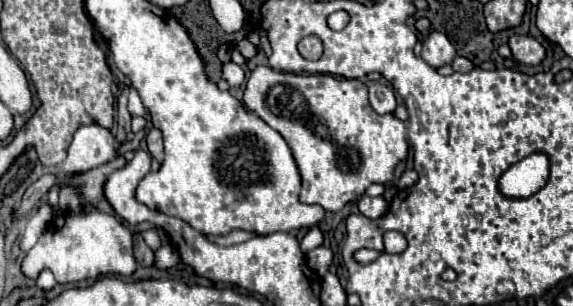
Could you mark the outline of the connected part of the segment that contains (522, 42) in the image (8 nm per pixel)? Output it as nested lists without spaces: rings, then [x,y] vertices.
[[[511,35],[507,45],[509,45],[513,57],[525,65],[539,65],[545,57],[543,45],[537,43],[535,39],[531,39],[529,35]]]

